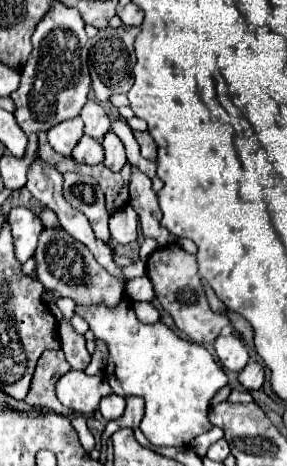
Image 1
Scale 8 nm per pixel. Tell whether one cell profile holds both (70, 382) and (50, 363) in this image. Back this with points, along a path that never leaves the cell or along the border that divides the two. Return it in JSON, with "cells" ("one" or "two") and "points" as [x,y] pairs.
{"cells":"two","points":[[72,368],[71,371],[65,373],[63,377],[61,377],[59,381],[57,381],[56,396],[57,399],[64,406],[71,408],[74,412]]}

